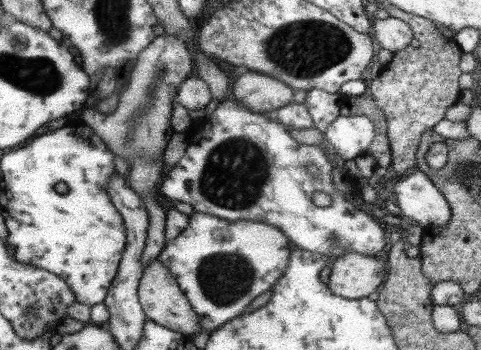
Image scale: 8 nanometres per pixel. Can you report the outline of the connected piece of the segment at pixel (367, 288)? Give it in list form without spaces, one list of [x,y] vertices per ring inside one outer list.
[[[347,252],[330,263],[329,281],[327,289],[335,296],[354,300],[356,298],[367,297],[369,294],[379,289],[385,281],[387,275],[386,263],[376,261],[376,258],[362,256],[353,252]]]

